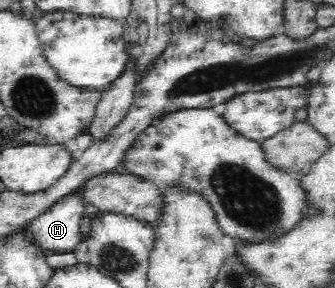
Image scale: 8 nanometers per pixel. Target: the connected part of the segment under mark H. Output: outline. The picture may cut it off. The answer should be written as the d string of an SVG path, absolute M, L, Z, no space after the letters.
M71 194L53 204L41 216L30 222L33 242L51 254L65 254L81 242L81 224L84 200Z

